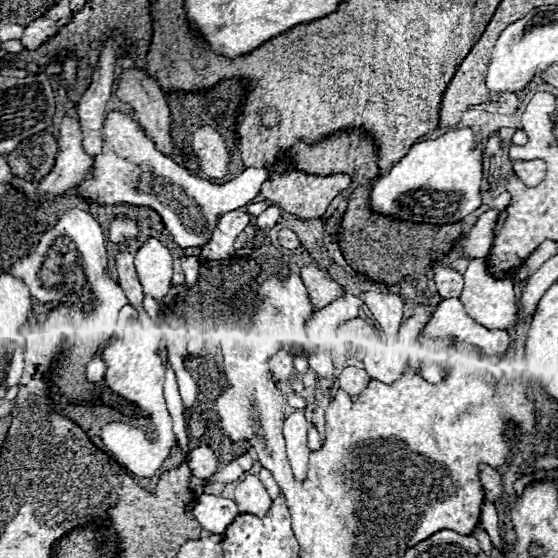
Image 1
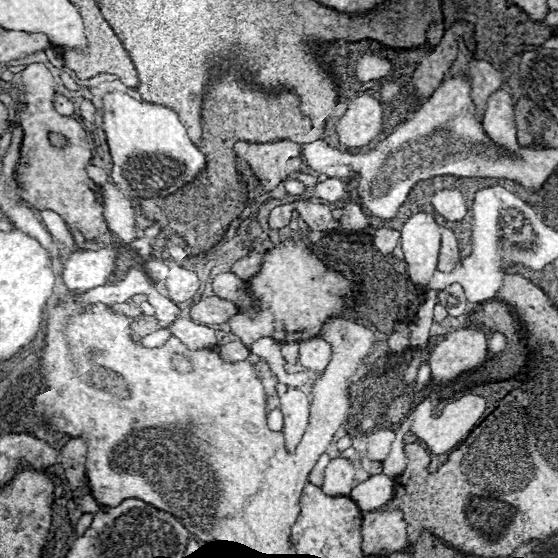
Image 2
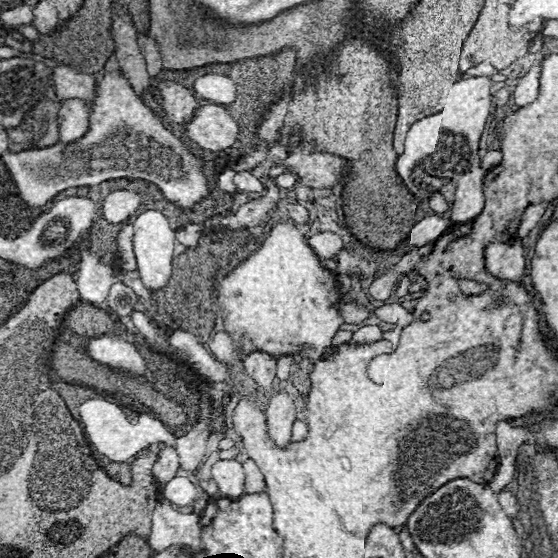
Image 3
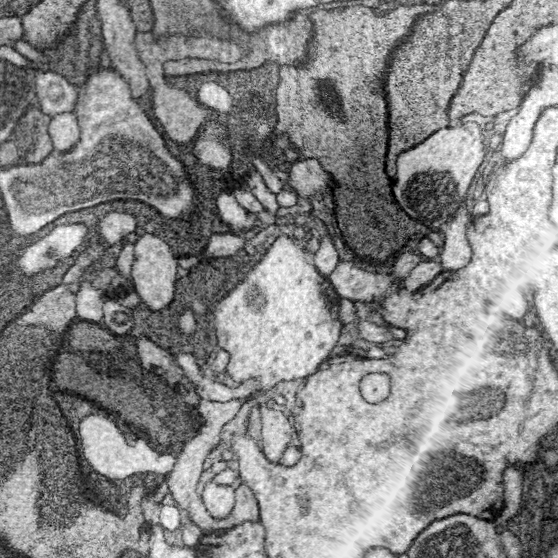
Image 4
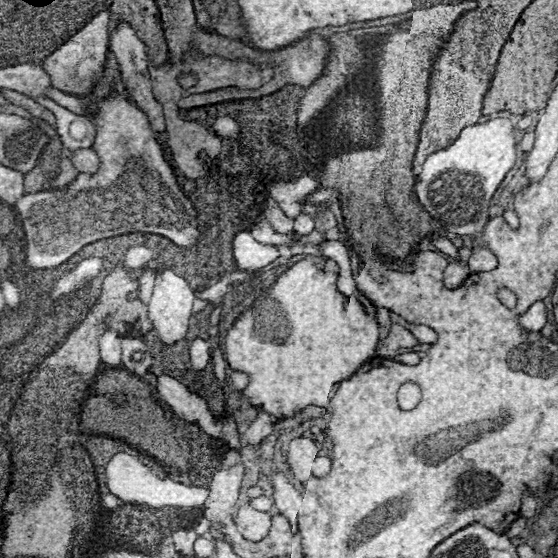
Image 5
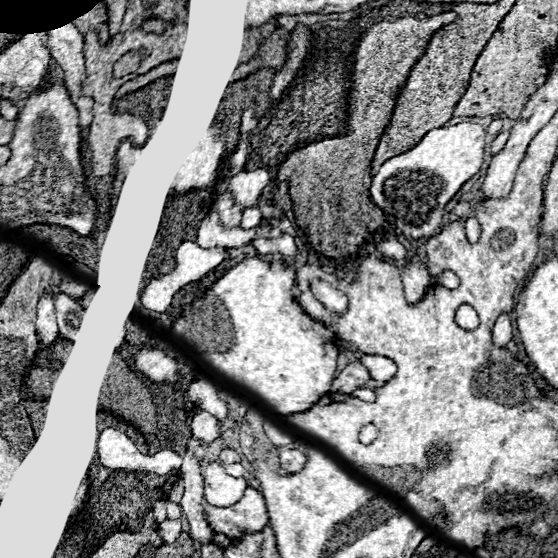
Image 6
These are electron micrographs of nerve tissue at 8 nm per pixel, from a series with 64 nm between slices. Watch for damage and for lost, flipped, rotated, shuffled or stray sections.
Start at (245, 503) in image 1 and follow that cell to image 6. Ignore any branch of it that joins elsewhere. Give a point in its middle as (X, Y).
(219, 490)

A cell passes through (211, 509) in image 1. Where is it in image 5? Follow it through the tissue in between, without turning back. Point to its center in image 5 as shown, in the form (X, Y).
(203, 548)

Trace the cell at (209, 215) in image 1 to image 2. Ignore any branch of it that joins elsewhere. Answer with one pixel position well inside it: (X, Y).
(443, 138)

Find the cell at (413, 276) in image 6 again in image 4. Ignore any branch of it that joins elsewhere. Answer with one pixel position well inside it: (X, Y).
(424, 274)

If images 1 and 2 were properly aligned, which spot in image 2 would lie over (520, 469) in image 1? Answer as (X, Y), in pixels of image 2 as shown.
(46, 434)

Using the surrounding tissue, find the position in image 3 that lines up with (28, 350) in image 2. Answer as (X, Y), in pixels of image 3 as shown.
(553, 353)

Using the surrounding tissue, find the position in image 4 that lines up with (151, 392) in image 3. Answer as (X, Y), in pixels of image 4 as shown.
(149, 411)

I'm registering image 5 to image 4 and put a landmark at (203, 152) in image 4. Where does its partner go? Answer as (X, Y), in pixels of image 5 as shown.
(221, 191)

